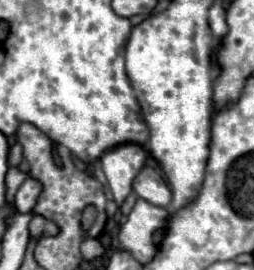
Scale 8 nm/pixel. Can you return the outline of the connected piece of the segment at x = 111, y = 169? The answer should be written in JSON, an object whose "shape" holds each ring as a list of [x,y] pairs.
{"shape":[[[123,144],[101,156],[103,172],[109,180],[109,188],[119,206],[133,192],[131,184],[139,170],[145,166],[145,158],[147,152],[139,144]]]}

